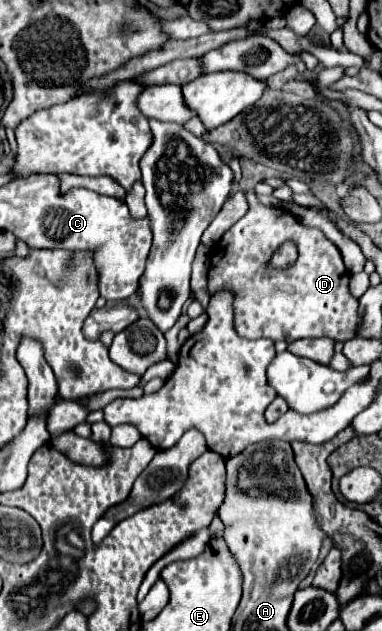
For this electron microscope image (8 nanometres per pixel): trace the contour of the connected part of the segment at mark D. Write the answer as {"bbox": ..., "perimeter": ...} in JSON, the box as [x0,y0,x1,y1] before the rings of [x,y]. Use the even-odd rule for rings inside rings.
{"bbox":[208,190,362,342],"perimeter":[[[254,190],[246,191],[245,196],[250,208],[214,246],[212,264],[208,272],[210,294],[222,288],[232,290],[236,294],[236,300],[234,300],[236,332],[242,338],[270,338],[274,342],[276,340],[294,342],[300,338],[320,338],[320,336],[326,336],[338,342],[352,340],[362,324],[362,316],[358,312],[358,300],[348,290],[348,272],[344,268],[338,248],[318,228],[304,226],[288,210],[260,204]],[[286,240],[294,240],[298,244],[298,260],[294,268],[268,270],[266,262],[270,260],[272,252]]]}

